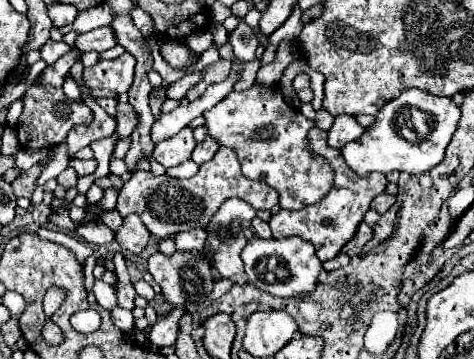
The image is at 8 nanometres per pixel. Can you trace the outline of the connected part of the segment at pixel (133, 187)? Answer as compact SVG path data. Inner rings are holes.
M219 147L215 157L203 163L197 175L189 179L173 179L169 175L153 175L151 171L135 171L133 177L123 185L117 199L117 211L121 217L131 213L139 215L149 233L157 239L173 239L177 233L191 231L195 227L207 229L211 217L219 207L231 199L239 197L247 201L253 209L271 209L279 203L279 193L261 181L249 181L243 177L237 155L229 147Z

